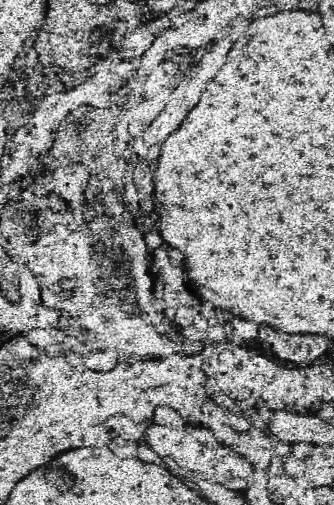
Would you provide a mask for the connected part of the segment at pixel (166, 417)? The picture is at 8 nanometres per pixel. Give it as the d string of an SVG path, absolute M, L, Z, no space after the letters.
M160 406L154 412L154 422L166 428L176 428L176 430L184 430L186 422L180 418L180 414L168 406Z

